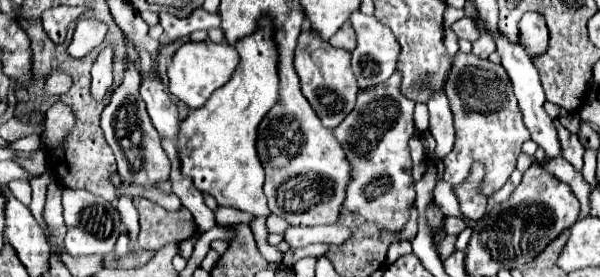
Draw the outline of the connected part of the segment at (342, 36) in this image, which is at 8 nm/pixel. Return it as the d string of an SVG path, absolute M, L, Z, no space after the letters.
M350 23L342 25L342 29L338 29L338 33L334 37L330 37L328 41L332 47L338 47L338 49L346 49L346 51L352 51L354 45L356 45L356 37L354 37L354 29Z

